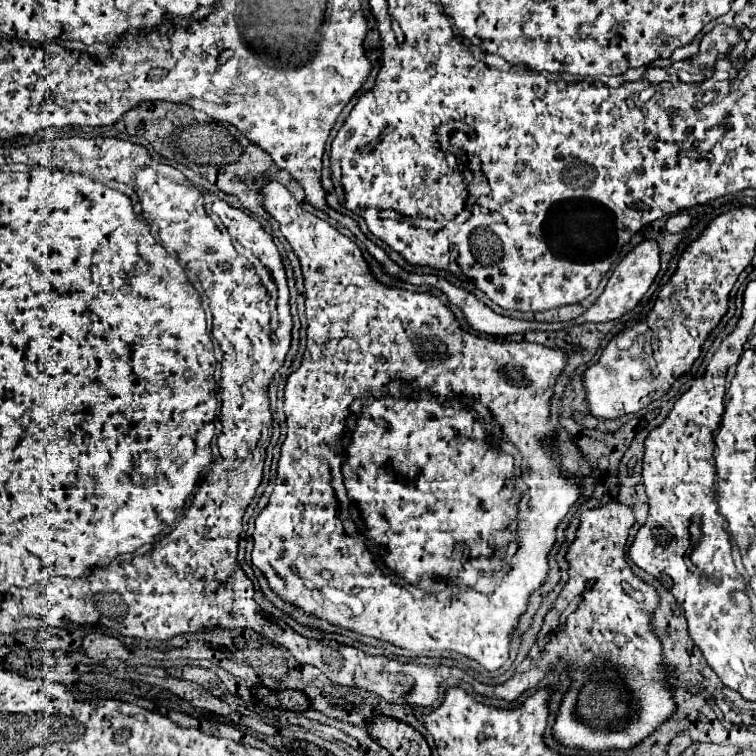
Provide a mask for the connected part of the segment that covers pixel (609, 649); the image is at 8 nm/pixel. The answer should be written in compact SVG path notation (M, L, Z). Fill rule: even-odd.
M618 501L584 511L580 515L576 541L566 553L566 559L570 563L570 581L560 593L554 609L546 615L544 627L538 633L538 639L524 663L518 665L516 675L508 683L490 689L490 699L512 703L526 689L532 689L550 677L556 667L564 669L570 677L570 689L560 703L558 717L552 727L552 737L568 749L584 749L588 753L634 749L662 723L666 723L678 707L674 701L674 685L670 683L670 679L676 675L670 671L670 665L662 657L662 643L654 635L652 625L652 615L658 609L660 601L656 587L636 577L624 559L628 531L634 523L636 519L632 509ZM606 659L620 665L628 675L626 685L634 687L632 691L636 697L638 715L622 731L586 729L580 721L576 721L572 713L576 693L586 681L588 673Z

